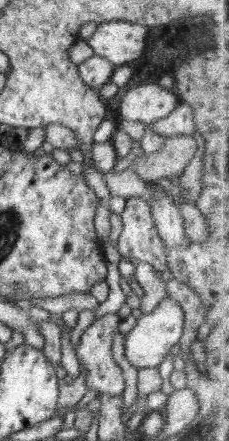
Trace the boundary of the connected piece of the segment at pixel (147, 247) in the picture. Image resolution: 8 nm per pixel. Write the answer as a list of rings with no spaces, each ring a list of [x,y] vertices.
[[[128,197],[121,214],[123,230],[117,249],[125,260],[148,262],[159,271],[168,268],[167,246],[159,236],[152,217],[151,207],[141,197]]]

